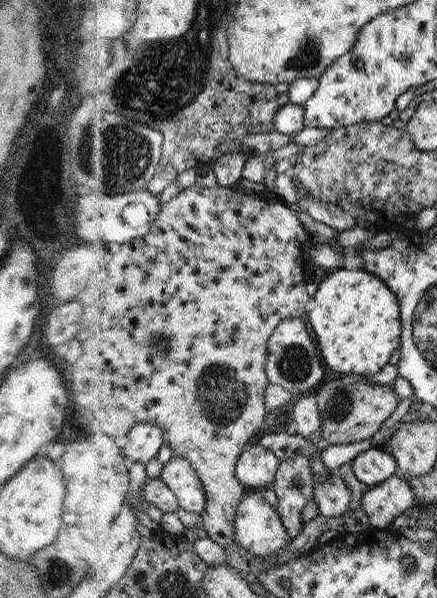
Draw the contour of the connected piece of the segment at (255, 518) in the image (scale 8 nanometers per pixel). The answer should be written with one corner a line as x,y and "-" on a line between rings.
252,492
240,504
236,518
238,545
260,557
274,557
292,543
283,517
260,492

